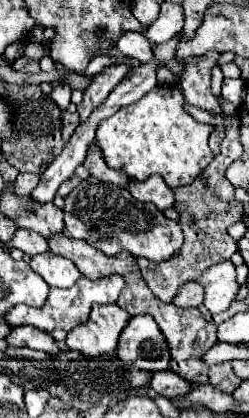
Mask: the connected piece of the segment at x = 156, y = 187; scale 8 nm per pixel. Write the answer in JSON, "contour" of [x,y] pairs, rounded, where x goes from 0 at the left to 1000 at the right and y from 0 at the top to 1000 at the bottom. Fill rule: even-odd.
{"contour":[[[618,416],[578,435],[554,435],[546,426],[514,431],[506,455],[562,483],[610,483],[635,502],[667,502],[699,488],[699,459],[667,445],[667,435]]]}

